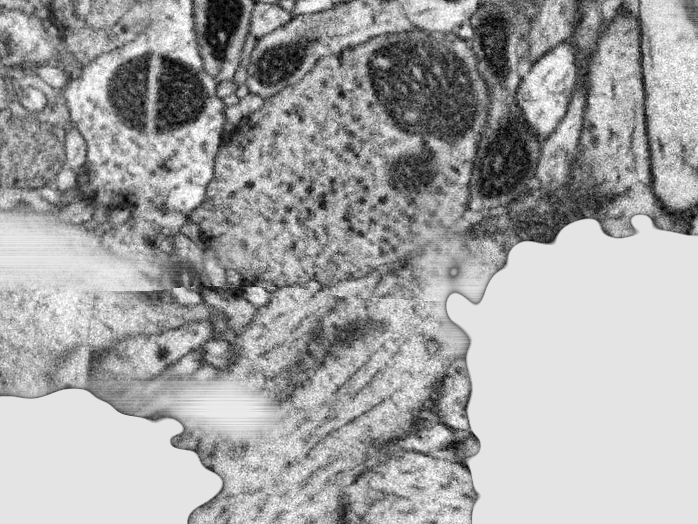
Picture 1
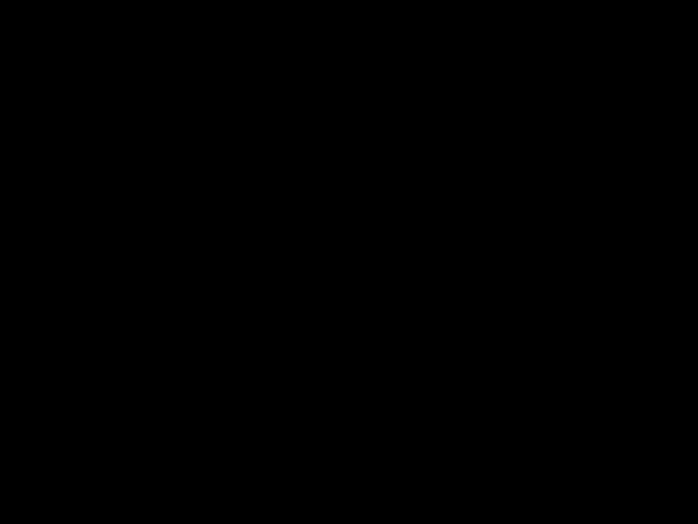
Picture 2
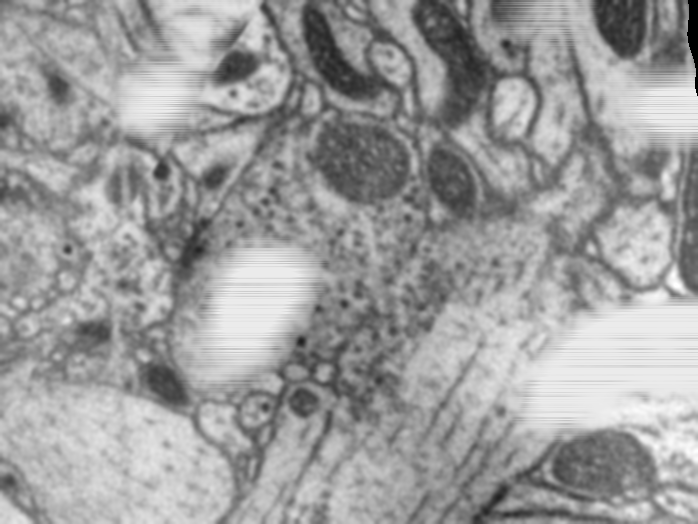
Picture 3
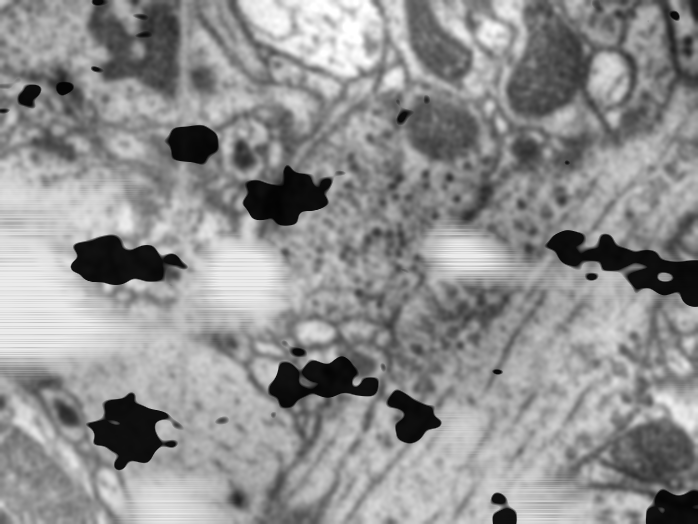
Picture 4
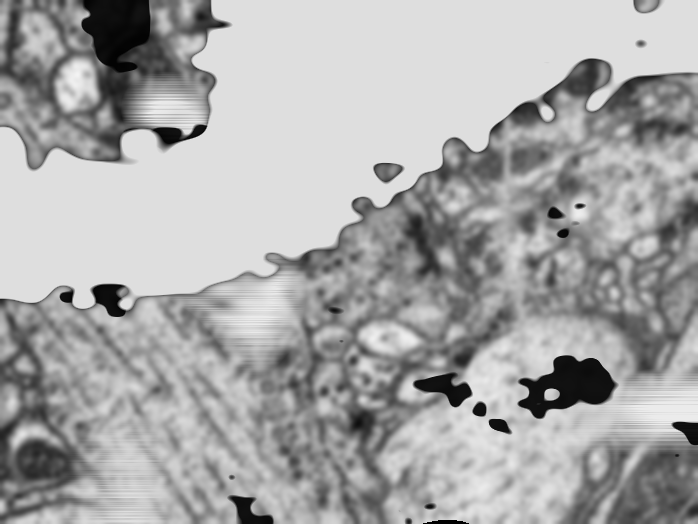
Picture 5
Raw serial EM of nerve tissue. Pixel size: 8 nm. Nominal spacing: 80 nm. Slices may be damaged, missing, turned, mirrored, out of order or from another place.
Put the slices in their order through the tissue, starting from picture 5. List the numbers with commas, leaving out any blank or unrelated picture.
5, 4, 3, 1

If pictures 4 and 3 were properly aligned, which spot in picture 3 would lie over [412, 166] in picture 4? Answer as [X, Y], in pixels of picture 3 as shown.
[332, 202]

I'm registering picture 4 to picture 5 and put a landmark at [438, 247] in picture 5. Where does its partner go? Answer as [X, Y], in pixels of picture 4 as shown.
[252, 234]

